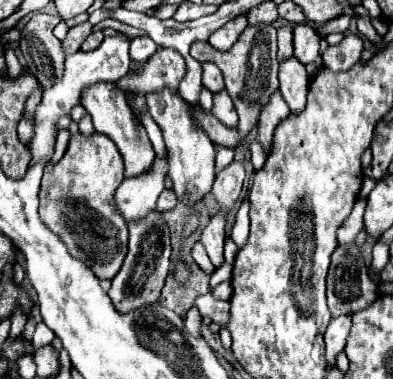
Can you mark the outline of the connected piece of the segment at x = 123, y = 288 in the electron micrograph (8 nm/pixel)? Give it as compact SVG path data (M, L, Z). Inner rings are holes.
M151 212L151 216L147 216L147 220L141 220L139 224L129 224L129 252L109 288L109 296L115 308L119 308L119 312L129 312L143 304L157 302L165 276L169 272L169 256L171 256L169 226L165 224L159 212Z

